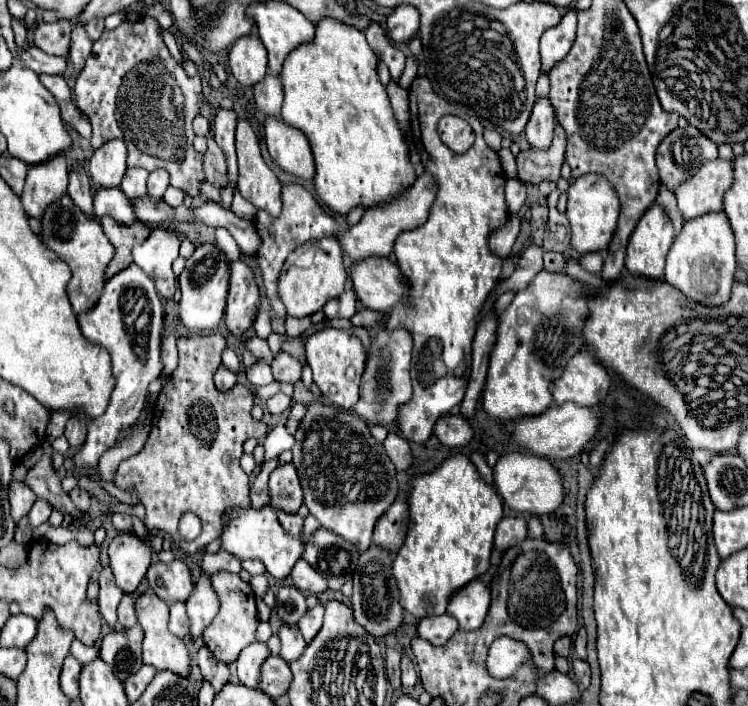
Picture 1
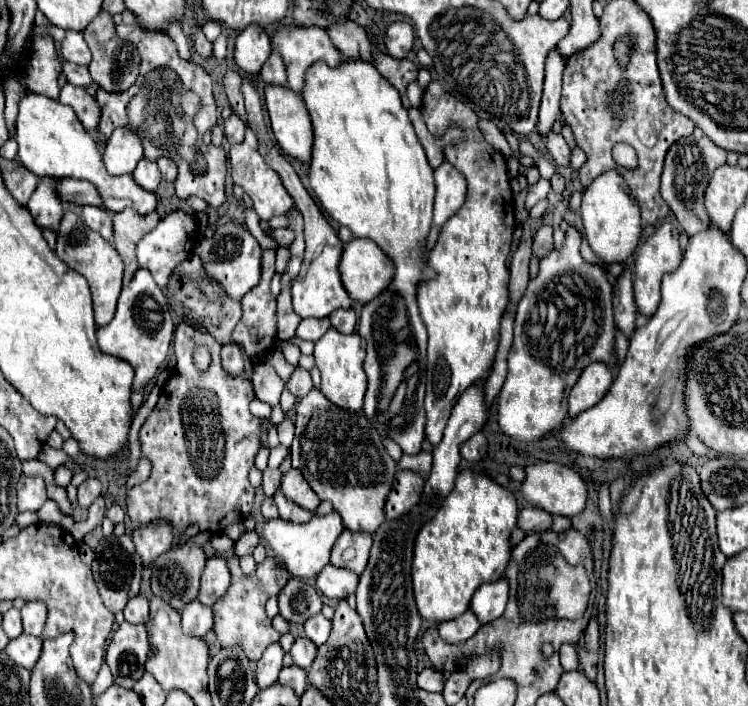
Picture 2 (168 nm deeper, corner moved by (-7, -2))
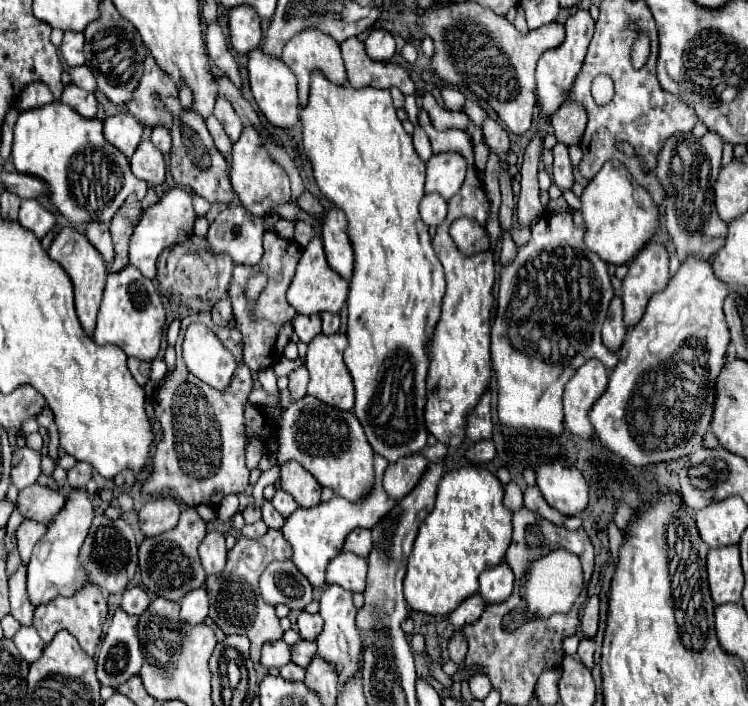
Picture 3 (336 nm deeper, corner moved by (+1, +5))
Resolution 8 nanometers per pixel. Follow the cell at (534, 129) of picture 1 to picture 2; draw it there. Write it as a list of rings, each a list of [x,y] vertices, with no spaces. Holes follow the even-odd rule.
[[[550,134],[550,140],[544,140],[556,166],[570,166],[570,148],[560,134]]]

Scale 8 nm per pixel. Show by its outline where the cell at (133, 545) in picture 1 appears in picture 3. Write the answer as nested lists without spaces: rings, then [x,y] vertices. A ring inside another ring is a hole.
[[[152,499],[138,513],[138,527],[144,537],[156,537],[178,525],[180,507],[172,499]]]

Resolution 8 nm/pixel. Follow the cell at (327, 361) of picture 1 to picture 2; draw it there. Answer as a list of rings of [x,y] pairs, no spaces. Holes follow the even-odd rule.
[[[330,328],[326,332],[326,336],[322,336],[316,342],[314,348],[314,360],[316,366],[322,374],[322,394],[336,406],[352,410],[352,412],[360,412],[362,410],[362,400],[364,400],[364,392],[366,392],[366,374],[362,372],[362,360],[364,360],[364,340],[354,332],[354,334],[340,334],[334,328]]]

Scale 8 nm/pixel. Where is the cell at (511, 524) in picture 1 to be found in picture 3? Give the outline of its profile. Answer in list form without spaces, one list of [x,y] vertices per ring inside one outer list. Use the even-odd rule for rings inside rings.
[[[528,487],[528,489],[524,491],[524,507],[530,509],[530,511],[534,511],[534,513],[538,513],[540,517],[552,521],[554,525],[562,525],[562,521],[564,521],[564,515],[558,513],[556,509],[552,509],[552,507],[544,501],[542,493],[538,491],[538,487]]]

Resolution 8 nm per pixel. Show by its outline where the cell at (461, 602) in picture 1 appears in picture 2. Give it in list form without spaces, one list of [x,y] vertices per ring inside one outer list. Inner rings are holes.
[[[500,578],[496,582],[488,582],[478,586],[478,590],[472,596],[472,610],[476,612],[478,620],[482,624],[488,624],[502,616],[508,602],[508,580]]]

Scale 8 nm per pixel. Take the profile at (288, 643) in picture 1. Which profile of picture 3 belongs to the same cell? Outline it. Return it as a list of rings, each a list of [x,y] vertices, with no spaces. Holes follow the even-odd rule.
[[[298,639],[294,645],[292,645],[292,661],[300,667],[308,667],[308,663],[312,661],[316,653],[316,643],[314,641],[306,641],[306,639]]]

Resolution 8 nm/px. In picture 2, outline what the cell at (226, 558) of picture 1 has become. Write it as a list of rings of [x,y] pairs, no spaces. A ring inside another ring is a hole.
[[[256,530],[242,534],[242,538],[240,538],[240,540],[236,542],[236,546],[234,546],[234,552],[236,552],[236,556],[252,554],[252,552],[254,552],[254,548],[258,546],[258,542],[260,542],[260,534],[258,534]]]

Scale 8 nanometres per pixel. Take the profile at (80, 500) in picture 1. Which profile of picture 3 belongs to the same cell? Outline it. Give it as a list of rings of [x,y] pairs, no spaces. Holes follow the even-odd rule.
[[[80,461],[68,471],[68,485],[72,489],[84,489],[90,479],[92,479],[92,467],[88,463]]]

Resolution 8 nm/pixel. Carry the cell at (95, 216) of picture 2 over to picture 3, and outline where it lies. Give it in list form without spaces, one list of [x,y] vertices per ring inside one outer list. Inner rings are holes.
[[[90,221],[90,225],[86,225],[86,237],[104,255],[106,263],[110,265],[112,257],[114,257],[114,247],[112,247],[112,237],[110,237],[108,225],[102,225],[102,221]]]

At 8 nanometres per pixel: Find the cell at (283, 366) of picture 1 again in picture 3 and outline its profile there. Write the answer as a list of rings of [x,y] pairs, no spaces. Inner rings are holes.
[[[306,367],[296,369],[296,371],[292,371],[292,373],[288,375],[288,379],[290,379],[290,385],[288,385],[290,395],[292,395],[294,399],[304,397],[304,395],[306,395],[306,387],[308,387],[308,369],[306,369]]]

